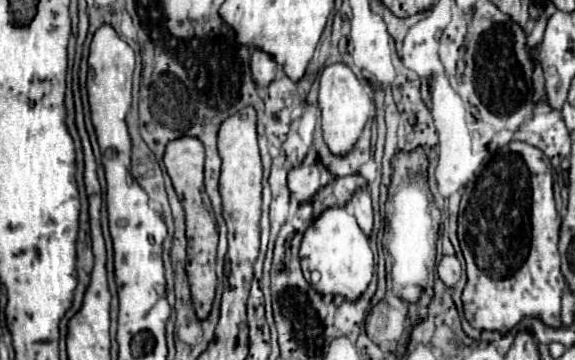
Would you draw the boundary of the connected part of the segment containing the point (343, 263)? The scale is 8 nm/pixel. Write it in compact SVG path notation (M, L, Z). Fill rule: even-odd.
M327 208L305 232L301 250L301 268L305 280L311 284L313 290L319 294L333 294L333 296L343 296L349 302L355 302L369 286L373 272L375 272L375 262L373 262L373 252L369 248L369 238L361 232L357 220L345 212L345 208ZM317 270L321 272L321 278L317 284L311 282L311 272Z

